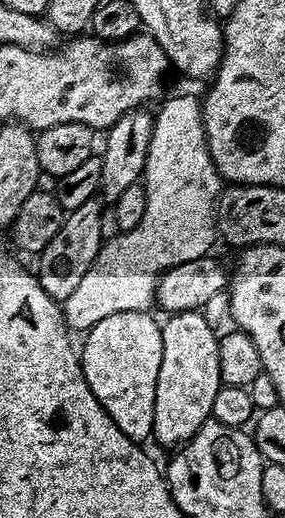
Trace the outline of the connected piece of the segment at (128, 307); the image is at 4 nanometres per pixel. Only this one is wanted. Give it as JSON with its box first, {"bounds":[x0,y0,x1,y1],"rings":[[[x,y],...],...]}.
{"bounds":[62,96,221,333],"rings":[[[169,96],[158,105],[159,113],[155,112],[153,116],[152,138],[141,177],[147,190],[145,218],[141,218],[132,232],[122,233],[118,237],[119,241],[108,239],[88,273],[81,278],[77,290],[62,301],[63,318],[72,333],[86,333],[97,322],[107,320],[109,314],[147,312],[155,298],[155,282],[163,273],[176,268],[181,262],[201,258],[212,251],[211,236],[203,231],[206,230],[207,223],[212,223],[221,191],[221,177],[207,149],[203,110],[200,101],[191,96]]]}

